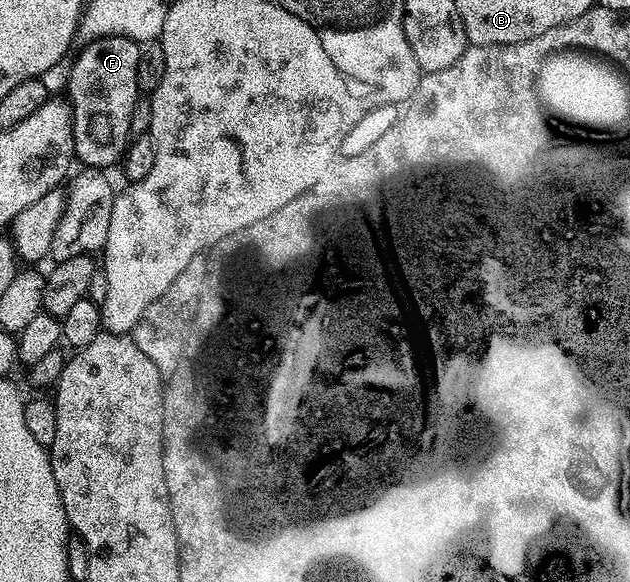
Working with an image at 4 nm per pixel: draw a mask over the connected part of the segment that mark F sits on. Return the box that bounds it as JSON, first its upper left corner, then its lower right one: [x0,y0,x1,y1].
[65,35,141,168]

